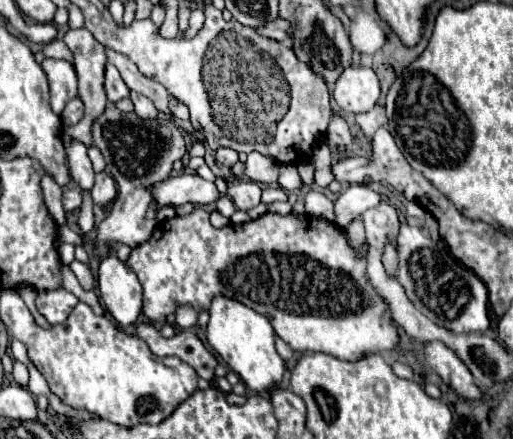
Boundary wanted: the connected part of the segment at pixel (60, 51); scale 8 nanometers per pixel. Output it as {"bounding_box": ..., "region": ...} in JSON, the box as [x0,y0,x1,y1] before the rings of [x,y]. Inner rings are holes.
{"bounding_box":[42,39,74,61],"region":[[[54,39],[54,41],[50,41],[50,43],[46,43],[44,45],[44,49],[42,49],[42,53],[46,55],[46,57],[52,57],[52,59],[64,59],[64,61],[74,61],[74,57],[72,57],[72,51],[66,47],[66,43],[64,41],[60,41],[60,39]]]}

